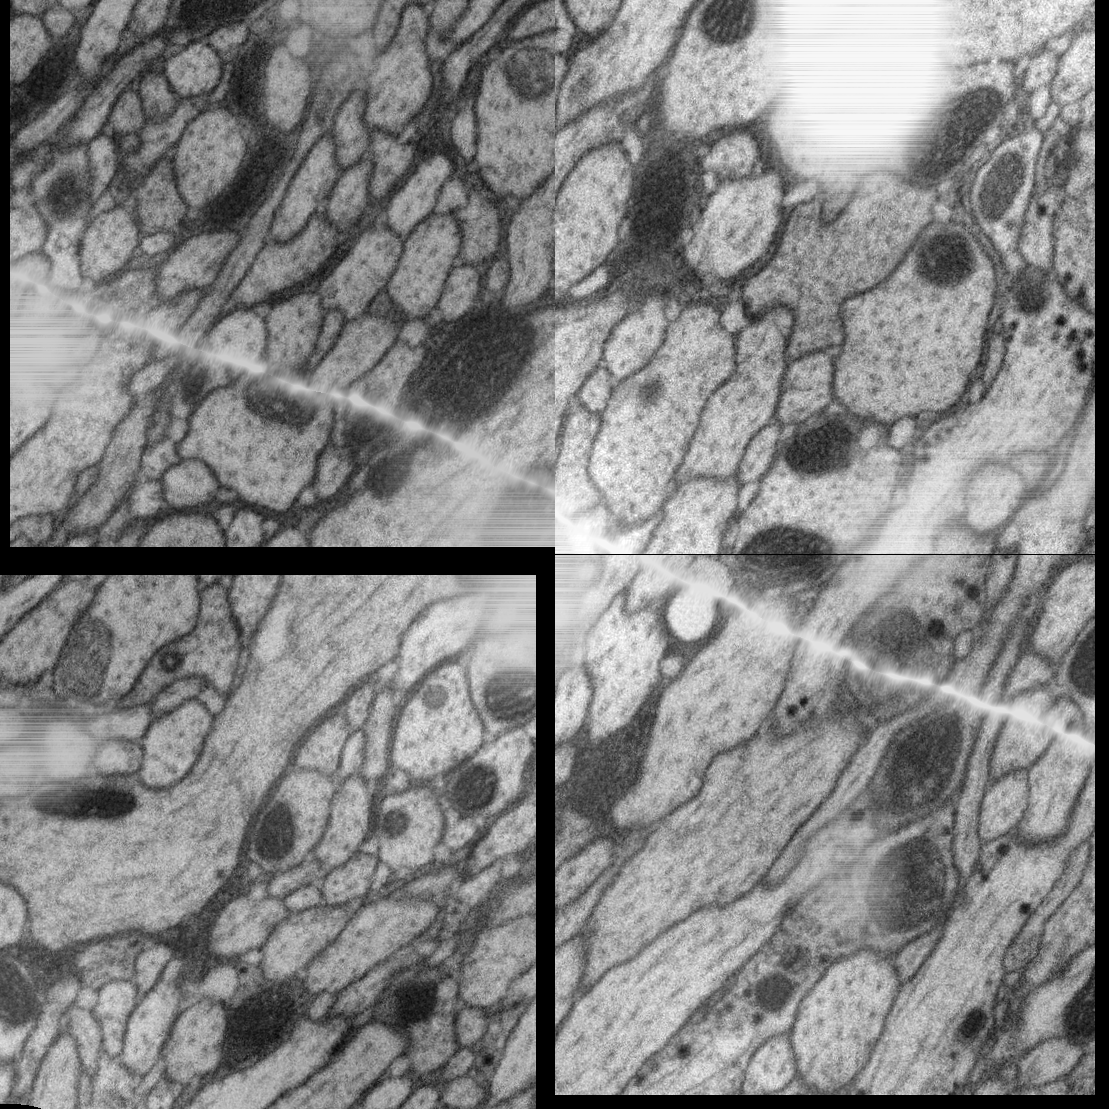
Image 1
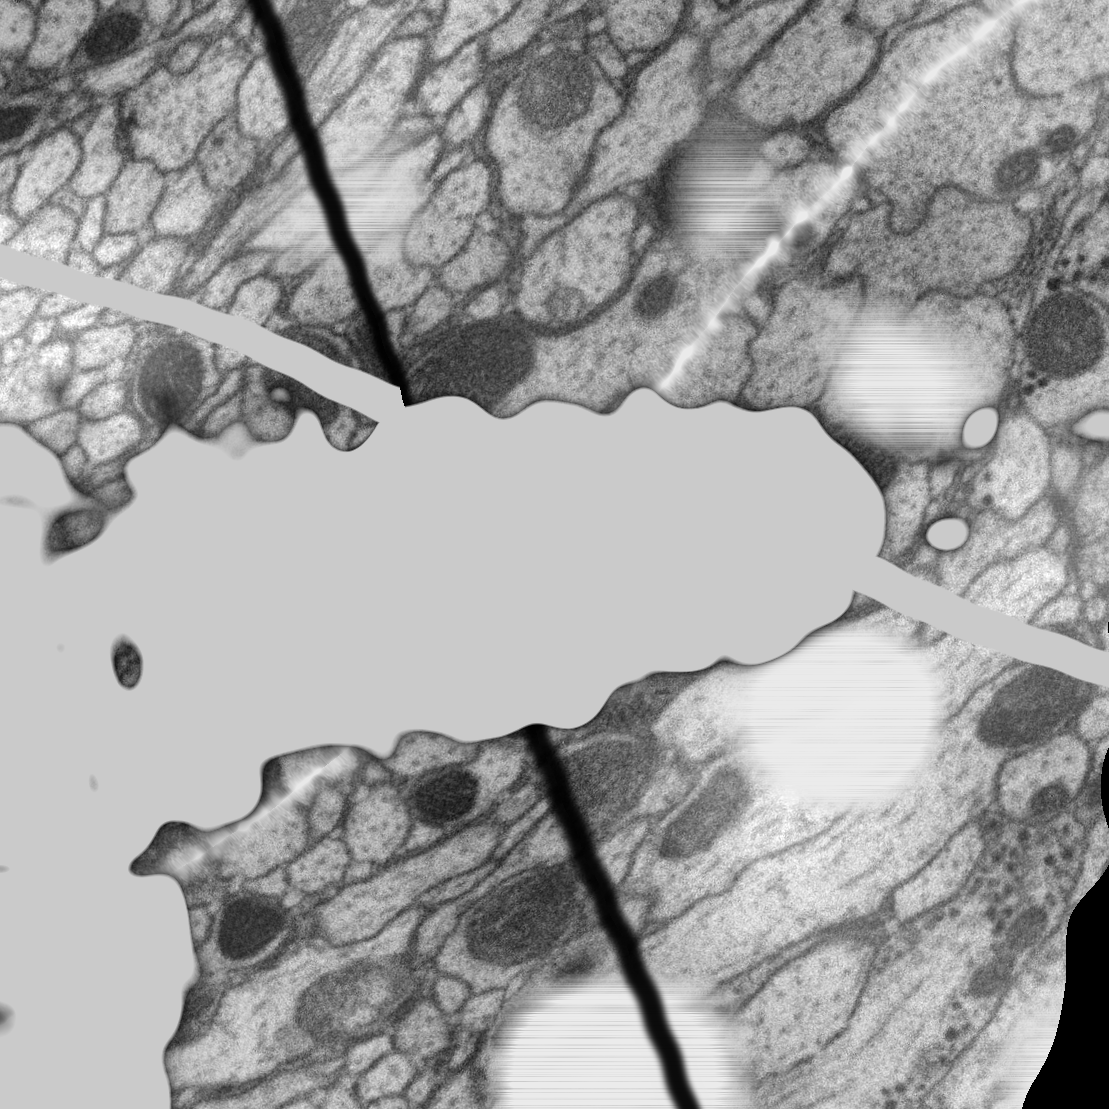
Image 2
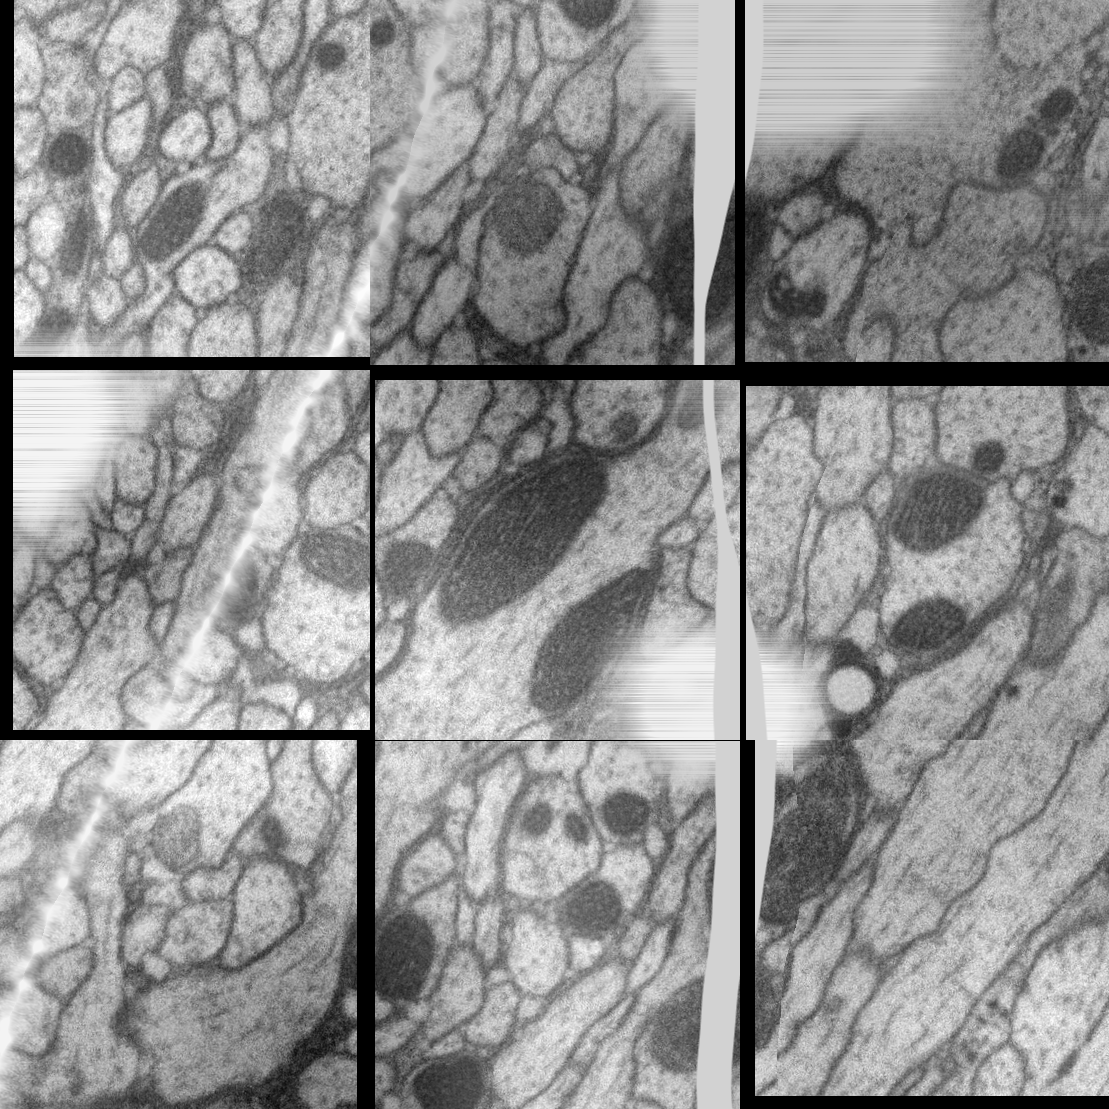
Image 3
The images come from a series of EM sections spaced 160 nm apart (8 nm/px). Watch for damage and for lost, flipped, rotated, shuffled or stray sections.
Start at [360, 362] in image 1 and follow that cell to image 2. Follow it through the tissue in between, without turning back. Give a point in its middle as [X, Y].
[383, 281]

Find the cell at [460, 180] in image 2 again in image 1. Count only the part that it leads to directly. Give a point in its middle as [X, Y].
[432, 251]

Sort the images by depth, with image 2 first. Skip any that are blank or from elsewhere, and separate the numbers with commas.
2, 3, 1

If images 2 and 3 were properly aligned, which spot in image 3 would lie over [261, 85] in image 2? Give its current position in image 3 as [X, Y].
[208, 340]

